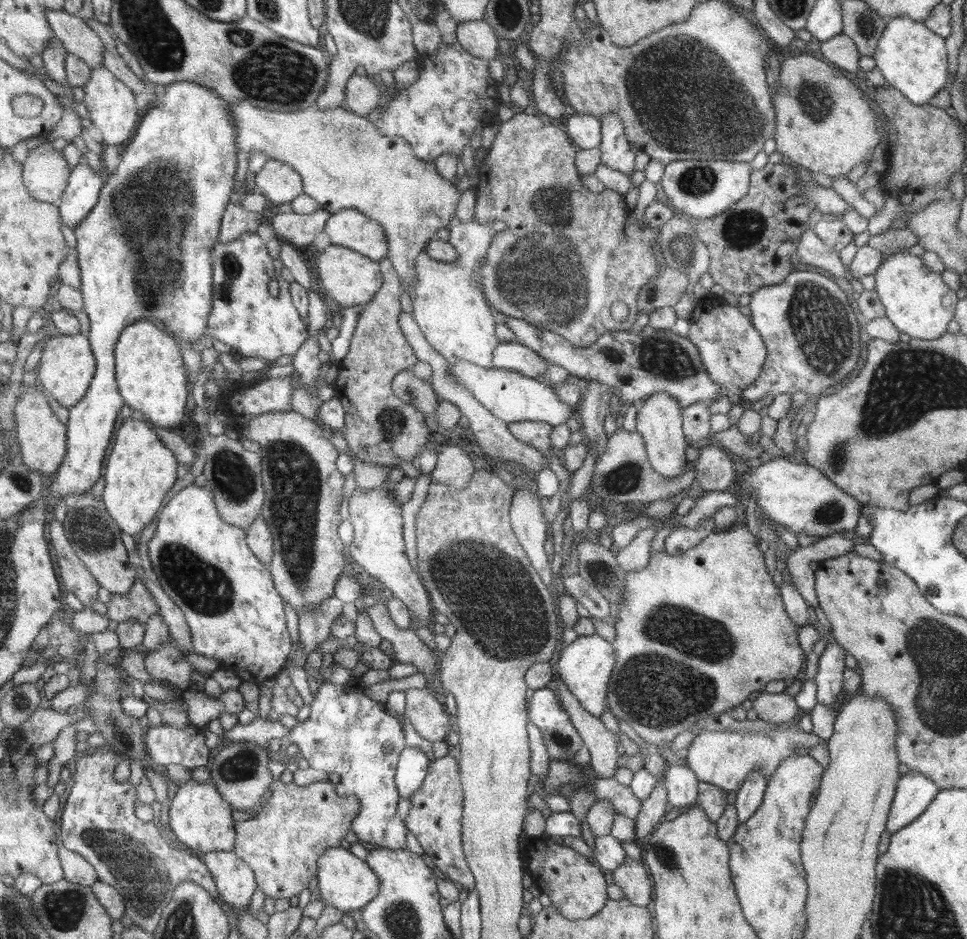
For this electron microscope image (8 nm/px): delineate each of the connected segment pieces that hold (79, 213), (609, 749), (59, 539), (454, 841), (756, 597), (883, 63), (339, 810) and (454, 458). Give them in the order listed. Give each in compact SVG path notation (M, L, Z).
M78 163L71 170L67 187L56 203L63 224L75 229L96 206L103 180L90 165Z
M560 680L558 690L554 691L565 706L572 724L580 733L583 745L588 748L591 754L591 770L601 779L615 778L618 769L618 752L616 747L619 744L614 733L606 729L606 726L599 717L590 714L576 700L574 694Z
M53 519L48 526L50 526L49 547L54 549L54 560L58 564L58 572L64 586L84 604L93 604L97 600L99 584L74 553L63 524Z
M455 750L432 763L426 779L413 794L411 801L412 806L404 820L407 829L416 836L424 852L448 878L470 891L474 889L475 876L468 866L462 846L463 788Z
M744 524L702 539L696 547L688 549L683 555L671 556L653 552L648 566L639 571L627 571L623 599L621 605L614 611L618 616L614 624L617 632L611 644L614 646L616 663L607 684L607 708L616 719L624 720L634 728L636 734L644 740L645 746L660 746L665 742L670 744L678 734L691 729L698 720L711 714L729 712L734 706L742 704L755 690L764 692L766 684L771 680L794 677L802 668L806 656L798 642L800 627L788 617L784 608L784 598L776 589L772 576L766 571L763 553L756 546L756 538Z
M902 16L888 22L873 58L886 85L898 89L912 104L922 106L929 103L948 84L945 40L912 18Z
M273 780L269 786L268 802L257 808L253 819L235 822L235 845L233 852L253 870L257 886L262 888L265 898L286 898L299 896L302 890L308 889L308 883L317 876L317 860L327 848L340 846L342 839L346 838L348 830L354 818L361 809L360 801L350 796L340 796L335 791L335 784L318 781L318 784L326 784L324 794L314 794L314 790L308 786L298 786L296 783L284 783Z
M459 444L445 445L436 454L437 463L430 474L432 482L446 483L454 489L468 487L476 469L470 455Z

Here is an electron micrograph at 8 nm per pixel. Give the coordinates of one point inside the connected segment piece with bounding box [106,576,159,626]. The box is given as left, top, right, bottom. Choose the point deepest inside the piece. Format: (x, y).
(138, 604)

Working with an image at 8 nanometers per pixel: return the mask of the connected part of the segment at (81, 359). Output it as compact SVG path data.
M81 332L75 335L56 334L44 344L39 367L36 370L40 388L55 398L64 408L74 406L88 390L96 370L95 356L89 338Z

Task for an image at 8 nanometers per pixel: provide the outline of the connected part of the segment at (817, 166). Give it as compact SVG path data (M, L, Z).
M804 52L800 56L792 56L780 62L778 85L771 92L776 113L776 151L809 171L822 172L831 179L847 176L852 168L860 166L863 162L869 161L870 166L874 149L878 146L883 132L878 113L873 111L862 97L858 85L864 87L859 81L853 83L842 72L830 68L826 62Z

